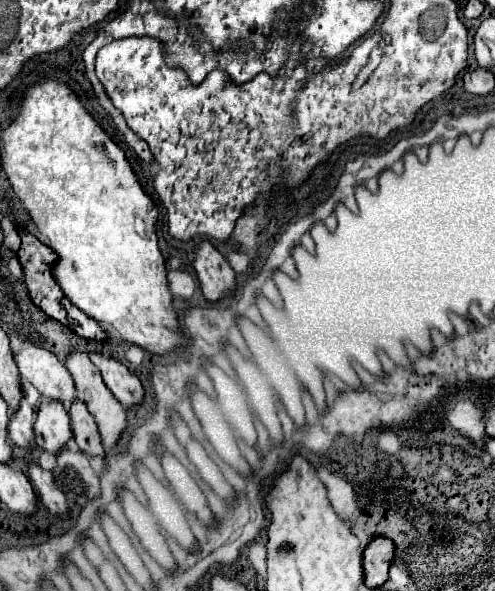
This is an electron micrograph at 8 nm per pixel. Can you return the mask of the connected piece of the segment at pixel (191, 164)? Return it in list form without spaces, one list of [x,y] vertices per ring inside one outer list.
[[[144,36],[144,38],[120,38],[120,40],[114,40],[114,42],[106,44],[104,48],[100,48],[98,54],[96,54],[96,76],[98,76],[100,82],[104,84],[106,94],[110,96],[112,104],[124,114],[128,126],[130,126],[142,140],[148,142],[148,146],[150,146],[150,150],[152,150],[156,162],[160,164],[160,170],[158,170],[156,178],[154,178],[154,188],[156,188],[160,200],[164,202],[164,206],[166,206],[166,210],[168,210],[168,228],[170,228],[170,234],[172,234],[174,238],[180,238],[180,240],[188,240],[188,238],[192,238],[192,236],[196,236],[196,234],[200,234],[200,236],[210,236],[210,238],[216,238],[216,240],[226,240],[226,230],[230,230],[230,228],[234,226],[234,222],[226,222],[226,218],[238,216],[238,214],[236,214],[236,208],[242,208],[242,210],[244,210],[248,204],[254,202],[254,198],[256,198],[256,194],[258,194],[260,190],[266,190],[268,178],[272,176],[272,168],[276,166],[276,146],[272,144],[272,142],[274,142],[274,140],[272,140],[274,128],[266,128],[264,116],[260,116],[260,122],[258,122],[258,114],[254,112],[254,98],[256,98],[256,94],[254,94],[254,80],[236,86],[236,84],[232,84],[232,82],[228,80],[228,76],[226,76],[222,70],[214,70],[202,84],[192,86],[182,70],[168,68],[168,64],[166,64],[164,58],[162,58],[162,44],[160,44],[160,40],[156,40],[156,38],[146,38],[146,36]]]

